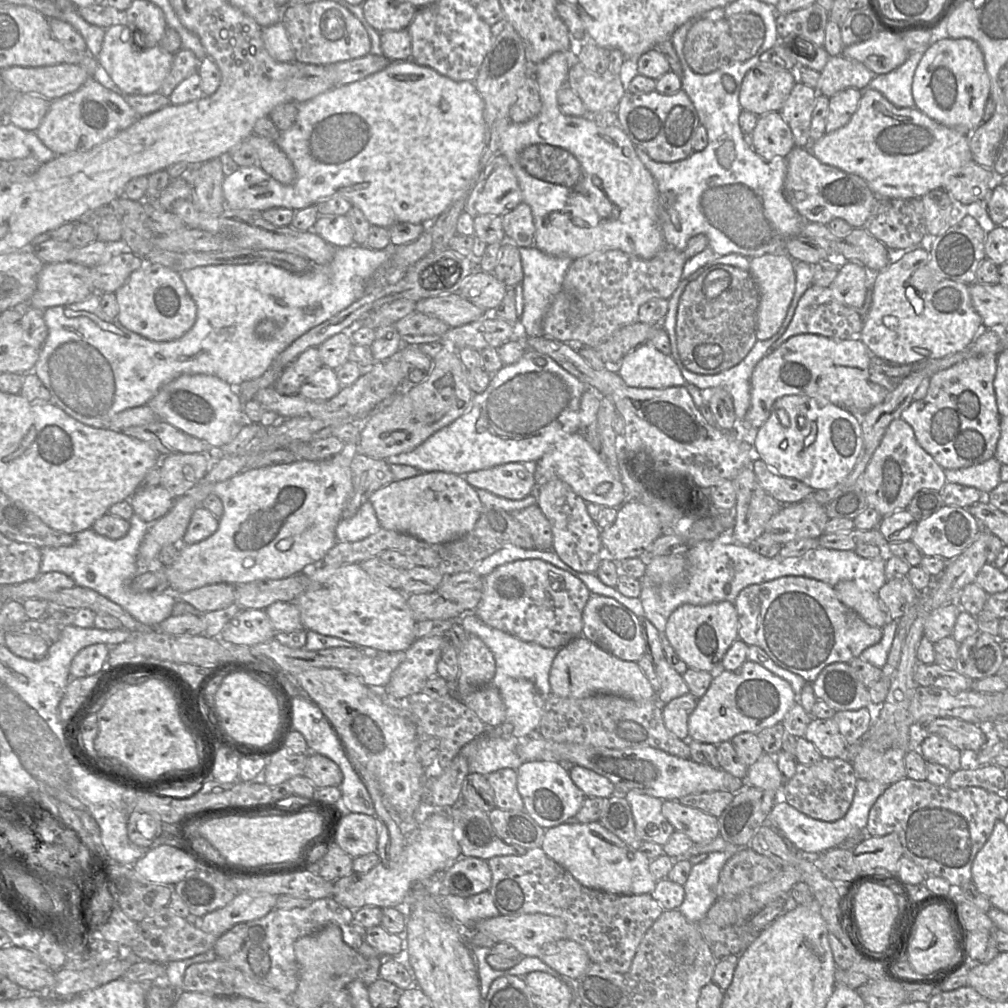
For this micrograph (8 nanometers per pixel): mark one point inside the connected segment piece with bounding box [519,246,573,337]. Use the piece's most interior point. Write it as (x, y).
(543, 274)

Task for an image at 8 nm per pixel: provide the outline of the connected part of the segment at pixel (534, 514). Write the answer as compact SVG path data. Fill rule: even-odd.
M538 504L510 514L527 528L533 539L535 549L552 550L553 535L551 525Z

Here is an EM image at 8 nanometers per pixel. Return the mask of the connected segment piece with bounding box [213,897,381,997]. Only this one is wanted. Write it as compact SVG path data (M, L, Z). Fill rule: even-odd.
M332 897L315 899L305 907L294 907L291 909L274 908L265 916L236 924L234 927L218 937L214 950L216 957L223 959L234 968L240 970L255 982L276 989L281 994L291 996L296 990L299 980L299 965L294 952L294 942L302 936L310 935L328 923L337 924L342 930L344 942L352 947L355 951L365 957L381 957L381 954L366 941L366 928L360 925L354 916L354 910L339 904Z

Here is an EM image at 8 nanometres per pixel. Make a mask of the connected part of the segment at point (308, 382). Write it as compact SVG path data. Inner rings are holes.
M322 366L302 383L299 395L314 401L327 401L339 394L341 390L336 371Z

